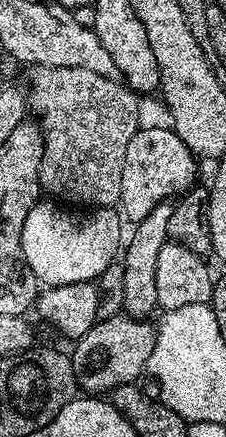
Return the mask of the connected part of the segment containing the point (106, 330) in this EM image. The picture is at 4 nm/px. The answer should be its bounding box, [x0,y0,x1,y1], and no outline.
[72,311,156,395]

